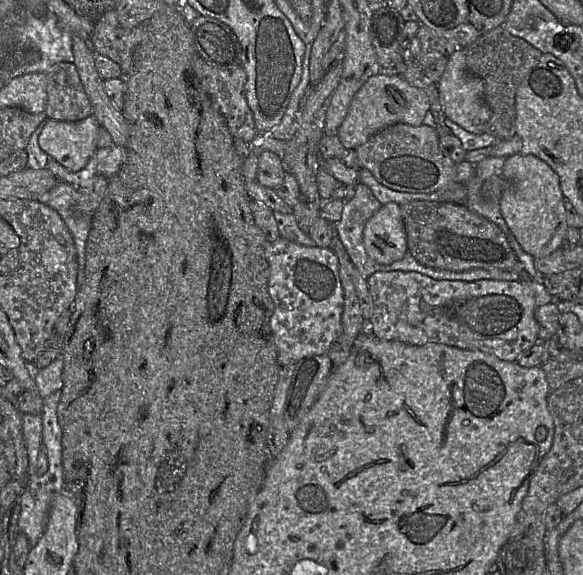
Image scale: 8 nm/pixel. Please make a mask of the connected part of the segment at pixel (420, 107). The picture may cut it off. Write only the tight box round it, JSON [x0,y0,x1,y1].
[338,75,429,150]

